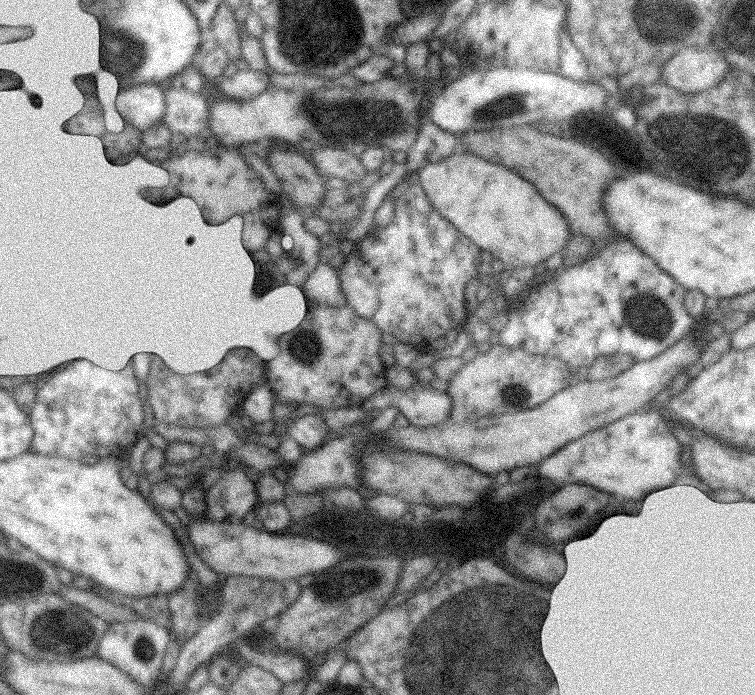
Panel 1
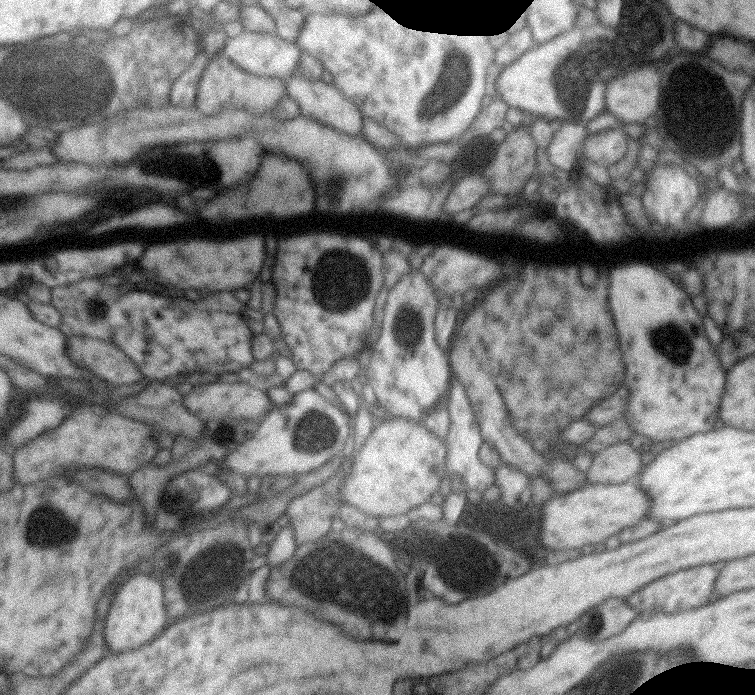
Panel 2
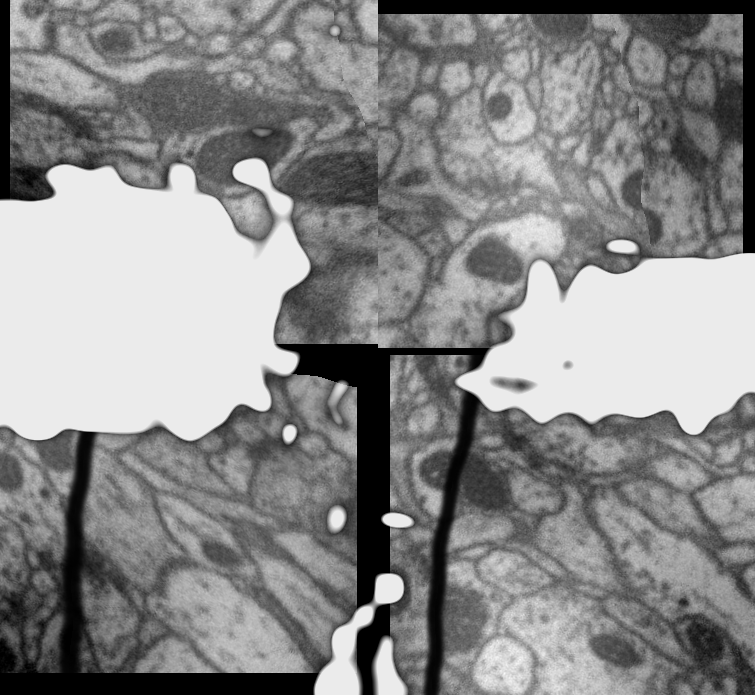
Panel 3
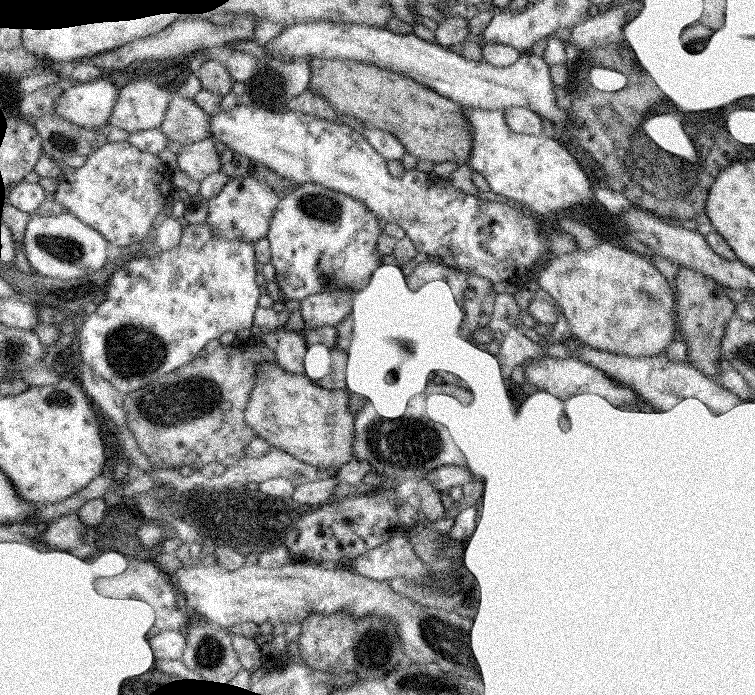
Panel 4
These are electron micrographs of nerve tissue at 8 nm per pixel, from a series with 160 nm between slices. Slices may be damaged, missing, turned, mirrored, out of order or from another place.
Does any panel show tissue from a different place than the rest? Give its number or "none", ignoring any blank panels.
none

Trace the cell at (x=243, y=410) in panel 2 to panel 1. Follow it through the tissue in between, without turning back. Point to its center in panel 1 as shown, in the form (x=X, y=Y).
(x=504, y=381)

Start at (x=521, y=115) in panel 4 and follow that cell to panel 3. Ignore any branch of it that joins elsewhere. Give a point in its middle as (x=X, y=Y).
(x=202, y=539)

